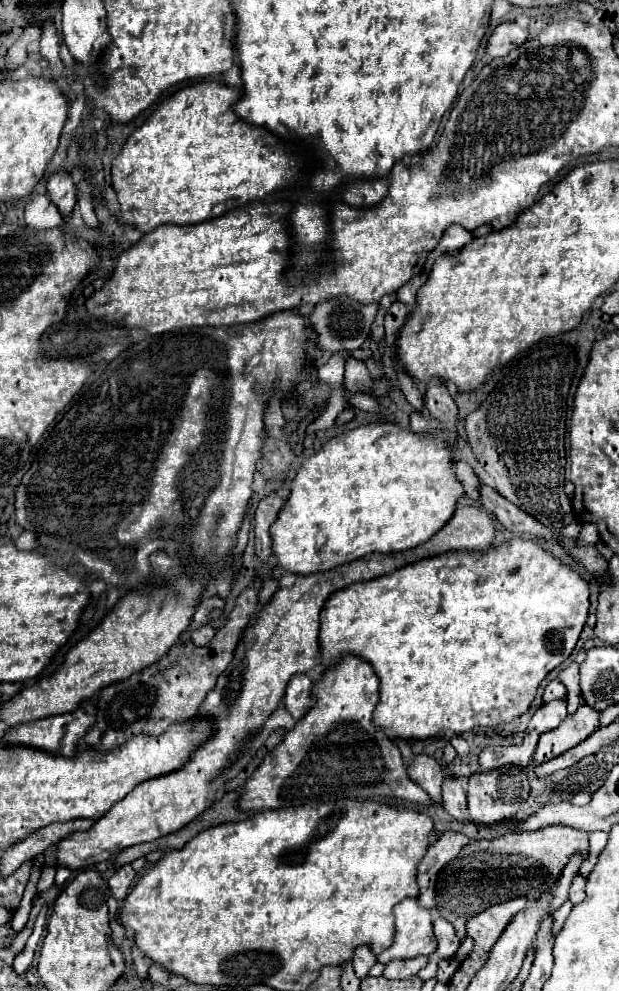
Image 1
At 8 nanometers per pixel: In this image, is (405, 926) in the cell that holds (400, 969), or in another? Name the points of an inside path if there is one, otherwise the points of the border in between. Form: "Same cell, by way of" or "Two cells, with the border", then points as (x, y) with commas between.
Two cells, with the border (385, 964), (389, 963), (391, 960), (396, 959), (408, 960), (414, 959), (419, 956), (429, 956)

